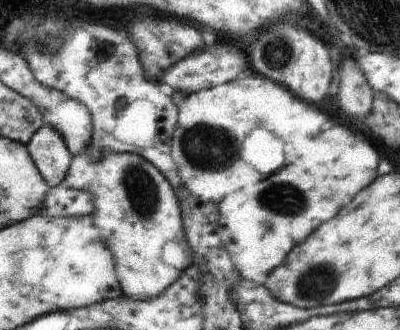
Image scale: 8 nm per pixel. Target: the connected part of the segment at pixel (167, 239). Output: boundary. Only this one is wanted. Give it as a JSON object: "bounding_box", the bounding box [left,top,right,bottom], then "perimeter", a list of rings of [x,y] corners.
{"bounding_box":[61,149,193,300],"perimeter":[[[88,149],[79,155],[72,156],[71,169],[67,177],[61,183],[66,191],[91,190],[95,194],[95,209],[91,215],[96,219],[96,224],[100,227],[105,243],[115,256],[117,271],[121,271],[121,284],[123,295],[136,300],[148,300],[158,295],[164,294],[165,290],[173,285],[184,273],[184,266],[190,266],[193,263],[192,249],[188,244],[187,232],[184,230],[183,209],[180,207],[179,197],[176,195],[172,183],[148,160],[139,154],[123,152],[118,154],[103,154],[99,160],[91,160]]]}

